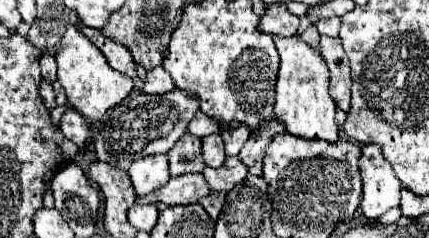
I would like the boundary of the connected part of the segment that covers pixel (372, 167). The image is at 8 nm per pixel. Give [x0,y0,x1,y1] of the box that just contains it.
[361,144,401,220]

